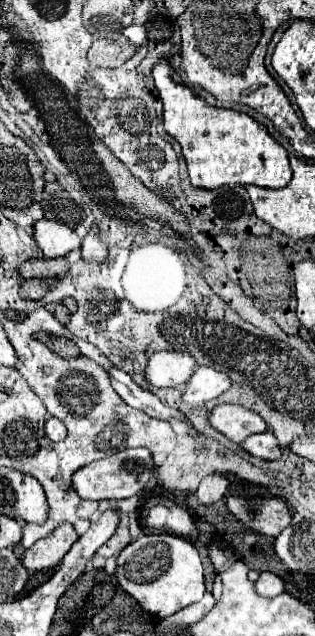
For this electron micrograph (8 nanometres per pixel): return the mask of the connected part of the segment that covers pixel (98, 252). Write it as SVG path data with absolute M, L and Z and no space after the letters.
M93 226L83 240L83 258L103 262L105 256L107 256L107 248L97 240L97 226Z

